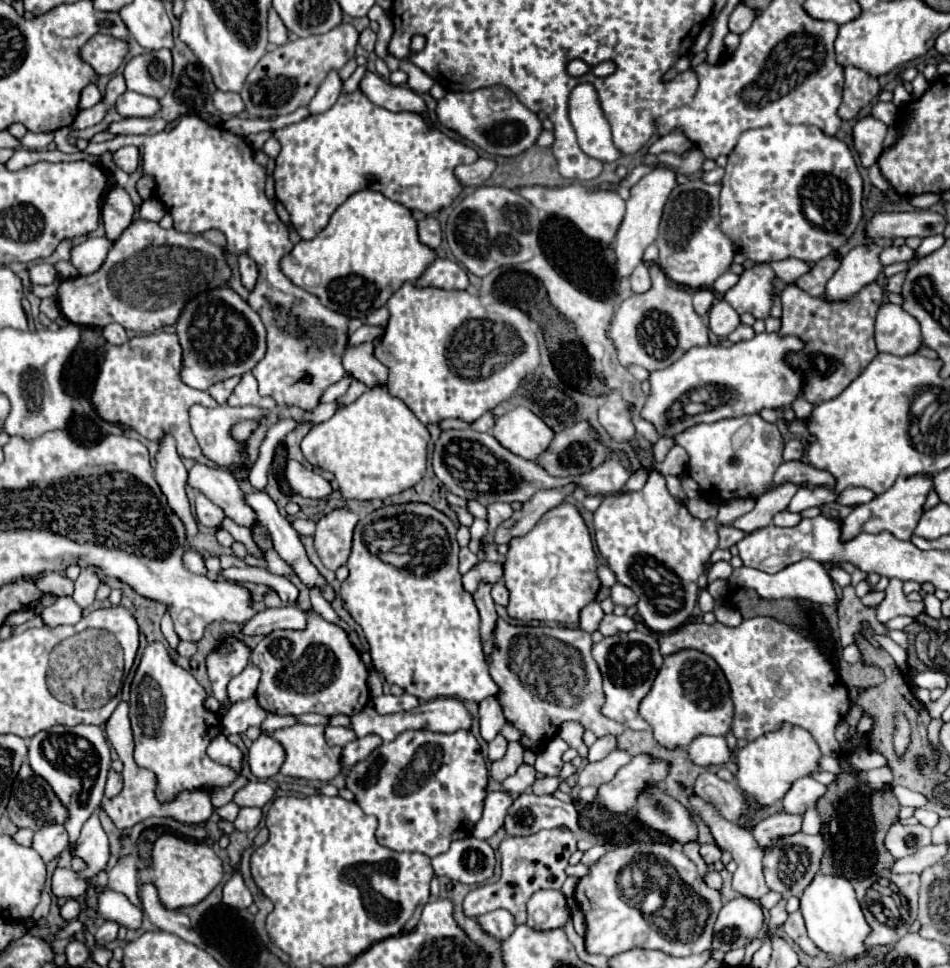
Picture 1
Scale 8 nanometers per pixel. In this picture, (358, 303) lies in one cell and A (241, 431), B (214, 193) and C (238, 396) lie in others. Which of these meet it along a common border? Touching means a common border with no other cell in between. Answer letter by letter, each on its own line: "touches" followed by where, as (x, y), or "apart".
A: apart
B: touches (306, 290)
C: apart

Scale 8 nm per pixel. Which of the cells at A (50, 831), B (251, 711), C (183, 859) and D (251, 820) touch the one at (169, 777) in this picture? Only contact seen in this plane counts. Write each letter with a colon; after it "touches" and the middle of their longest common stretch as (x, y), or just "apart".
A: apart
B: touches (220, 723)
C: apart
D: apart

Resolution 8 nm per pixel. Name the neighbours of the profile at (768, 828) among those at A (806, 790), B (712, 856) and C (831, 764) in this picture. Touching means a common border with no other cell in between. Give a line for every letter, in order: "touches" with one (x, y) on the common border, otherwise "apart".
A: touches (792, 813)
B: apart
C: apart

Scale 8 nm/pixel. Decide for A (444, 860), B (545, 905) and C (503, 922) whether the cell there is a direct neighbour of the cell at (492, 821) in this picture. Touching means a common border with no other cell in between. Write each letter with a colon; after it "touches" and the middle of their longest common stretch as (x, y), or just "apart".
A: touches (479, 838)
B: apart
C: apart

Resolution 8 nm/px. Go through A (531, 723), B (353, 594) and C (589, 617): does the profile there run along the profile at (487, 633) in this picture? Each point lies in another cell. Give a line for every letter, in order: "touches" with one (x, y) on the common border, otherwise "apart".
A: touches (494, 639)
B: touches (479, 627)
C: apart

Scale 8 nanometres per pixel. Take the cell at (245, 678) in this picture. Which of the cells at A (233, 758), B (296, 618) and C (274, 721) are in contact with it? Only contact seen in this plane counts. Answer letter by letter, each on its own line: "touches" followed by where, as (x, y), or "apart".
A: apart
B: apart
C: apart

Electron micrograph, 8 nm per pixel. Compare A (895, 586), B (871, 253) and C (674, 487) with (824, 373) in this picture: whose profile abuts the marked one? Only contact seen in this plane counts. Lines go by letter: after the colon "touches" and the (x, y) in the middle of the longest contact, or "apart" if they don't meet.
A: apart
B: touches (853, 295)
C: apart

